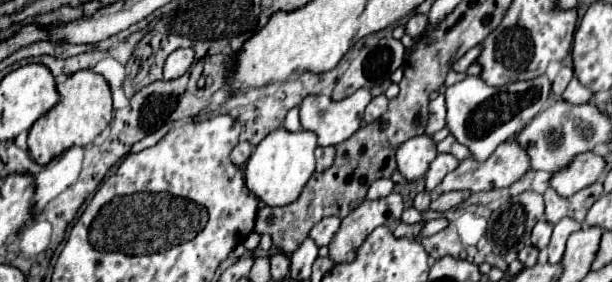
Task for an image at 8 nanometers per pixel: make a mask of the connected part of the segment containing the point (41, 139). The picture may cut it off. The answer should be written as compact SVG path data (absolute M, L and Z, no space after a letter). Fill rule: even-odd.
M79 70L71 74L65 82L57 84L57 92L61 100L43 114L29 130L29 152L37 164L47 164L61 152L65 152L71 146L87 146L99 136L113 118L111 108L111 92L109 84L103 76L91 72L91 70Z

